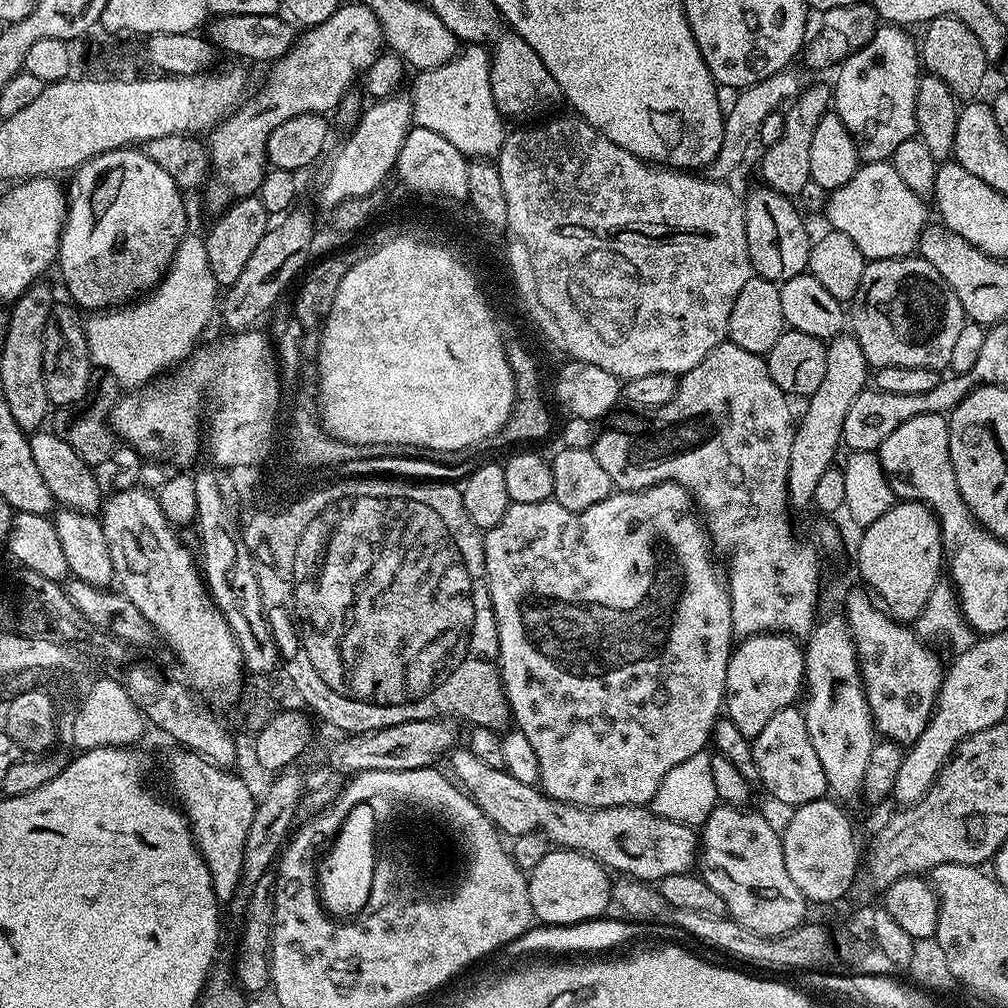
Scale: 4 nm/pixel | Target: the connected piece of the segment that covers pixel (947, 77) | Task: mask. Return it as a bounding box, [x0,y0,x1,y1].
[918,16,990,98]

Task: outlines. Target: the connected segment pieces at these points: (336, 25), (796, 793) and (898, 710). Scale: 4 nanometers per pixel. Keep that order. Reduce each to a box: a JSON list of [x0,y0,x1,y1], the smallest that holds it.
[[206,2,385,210],[752,706,829,809],[844,591,946,746]]

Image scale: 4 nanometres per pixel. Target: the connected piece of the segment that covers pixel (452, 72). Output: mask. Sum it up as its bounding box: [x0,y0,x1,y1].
[410,43,506,158]

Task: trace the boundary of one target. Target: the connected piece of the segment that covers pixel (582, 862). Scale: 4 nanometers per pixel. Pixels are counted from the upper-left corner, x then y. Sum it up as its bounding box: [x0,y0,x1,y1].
[528,849,613,925]

